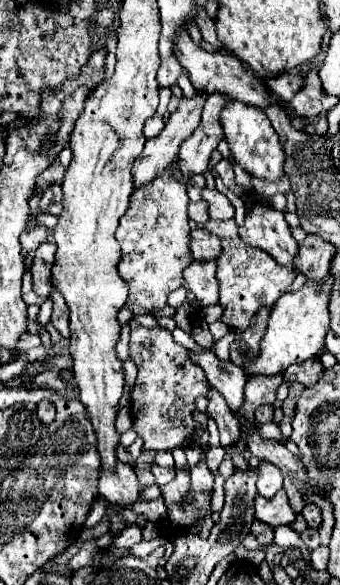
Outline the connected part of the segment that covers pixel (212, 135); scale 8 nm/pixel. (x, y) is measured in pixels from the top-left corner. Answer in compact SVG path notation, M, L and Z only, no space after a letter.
M214 92L206 98L204 110L202 110L202 122L198 124L196 132L184 144L180 146L180 160L182 160L182 174L184 182L190 182L188 172L202 174L208 166L210 154L216 150L218 142L224 138L224 130L220 124L220 114L226 106L226 96L220 92Z

